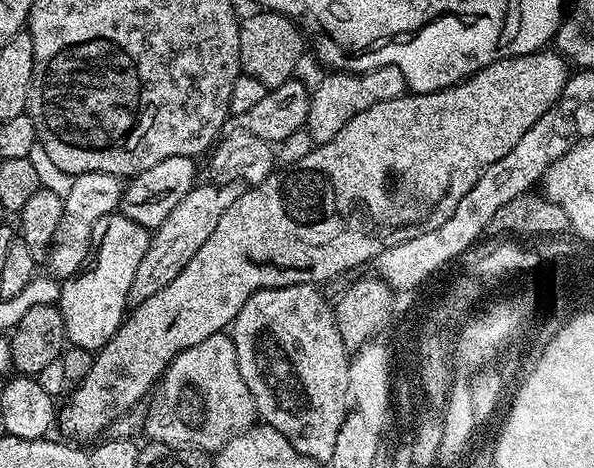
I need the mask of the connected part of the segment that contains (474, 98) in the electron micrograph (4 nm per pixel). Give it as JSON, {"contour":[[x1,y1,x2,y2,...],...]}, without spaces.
{"contour":[[544,48,535,50,531,54,517,54,513,58,497,60,493,64,481,68,464,82,458,82,456,86,446,86,443,90,434,90,428,94,405,92,399,98,381,100,377,104,373,104,373,108,365,108,365,112,357,112,357,116,353,116,353,120,349,120,349,124,345,124,345,128,341,128,341,132,337,132,337,136,333,136,333,140,316,145,309,152,309,156,297,160,297,164,293,164,287,169,276,169,265,180,256,182,250,188,244,189,239,198,233,200,233,204,229,204,229,208,225,208,225,212,221,212,221,220,217,220,217,228,213,228,213,232,209,232,209,240,205,240,205,244,201,244,201,248,197,248,193,260,189,260,189,264,185,264,185,268,181,268,181,272,177,272,177,280,169,280,169,284,165,284,165,288,161,288,161,292,157,292,154,296,149,296,144,302,138,303,124,317,123,323,119,326,119,331,97,351,93,360,93,368,89,368,89,376,85,376,85,380,70,391,71,399,64,406,62,403,61,409,58,411,57,430,64,434,60,435,67,440,79,440,75,438,91,438,101,433,118,414,119,410,127,410,130,406,135,406,142,400,143,396,150,390,151,385,153,388,162,379,163,374,167,371,168,364,179,355,181,350,193,348,193,344,201,344,201,340,209,340,209,336,214,334,224,333,234,322,237,312,241,312,245,300,249,300,249,296,253,296,253,292,281,286,331,282,338,274,347,274,350,270,365,265,366,262,374,263,381,252,385,252,405,240,415,238,417,235,430,230,440,230,445,224,445,220,449,220,449,216,453,216,457,204,461,204,465,192,469,192,469,188,473,188,477,184,477,180,483,175,485,168,489,164,501,160,501,156,510,152,513,144,517,144,517,140,521,140,521,136,525,136,525,132,529,132,529,128,533,128,533,124,537,124,537,120,541,120,541,116,545,116,545,112,549,112,552,104,563,95,565,84,572,73,572,67,564,55,554,49]]}

